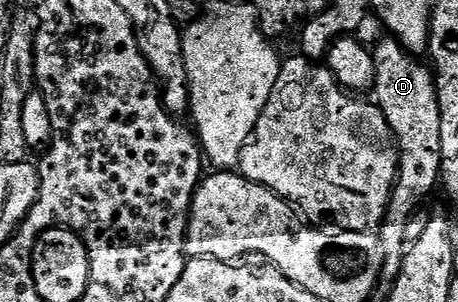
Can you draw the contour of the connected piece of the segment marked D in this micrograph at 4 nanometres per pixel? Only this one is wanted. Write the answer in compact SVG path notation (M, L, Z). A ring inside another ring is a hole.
M384 36L384 39L374 46L374 53L376 55L374 101L386 116L392 134L396 138L396 146L400 149L396 186L392 189L384 220L378 227L380 242L387 251L384 256L383 277L395 280L400 275L402 261L400 253L408 242L406 236L408 219L425 205L424 198L431 196L432 189L435 191L440 181L442 112L438 108L433 71L427 65L424 67L417 55L405 50L403 44L391 36Z

